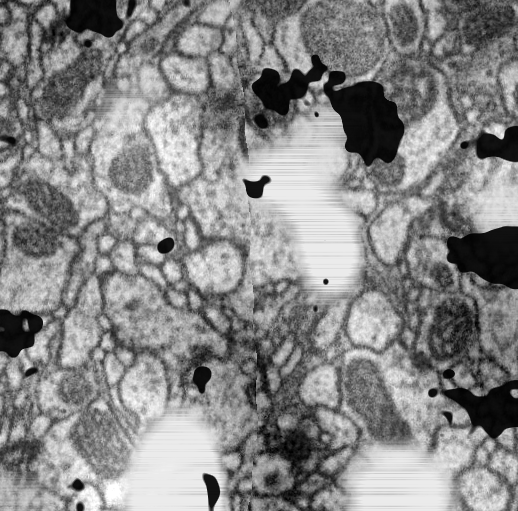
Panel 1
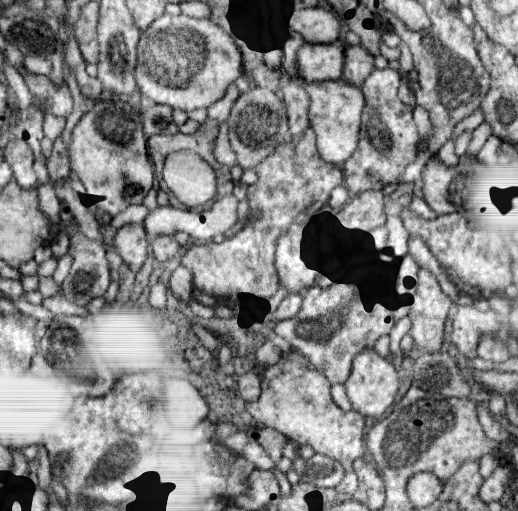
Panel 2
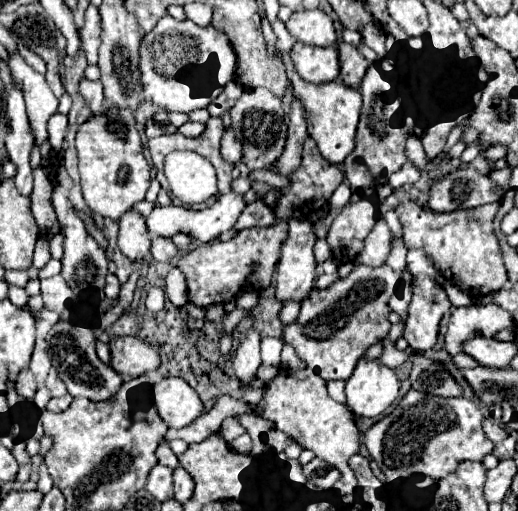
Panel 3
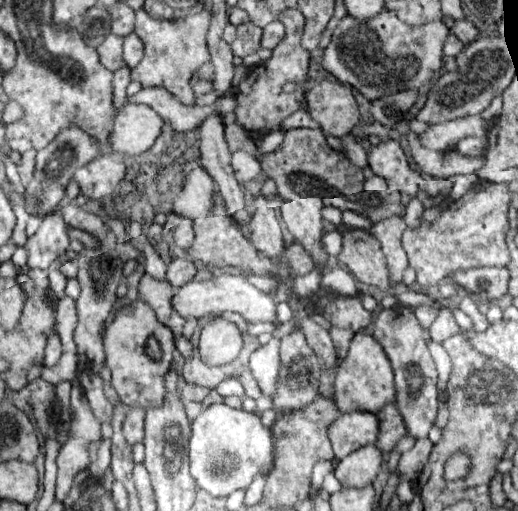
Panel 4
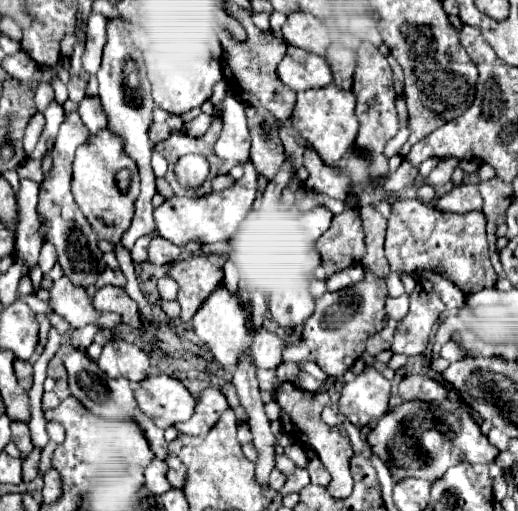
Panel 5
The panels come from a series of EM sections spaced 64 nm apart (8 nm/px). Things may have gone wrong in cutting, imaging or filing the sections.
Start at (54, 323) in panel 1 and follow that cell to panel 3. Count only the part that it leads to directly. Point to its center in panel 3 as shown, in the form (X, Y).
(483, 321)

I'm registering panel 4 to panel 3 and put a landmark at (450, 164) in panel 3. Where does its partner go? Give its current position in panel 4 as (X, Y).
(478, 313)

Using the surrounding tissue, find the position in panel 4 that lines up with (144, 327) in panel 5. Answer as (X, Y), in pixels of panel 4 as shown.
(121, 206)

